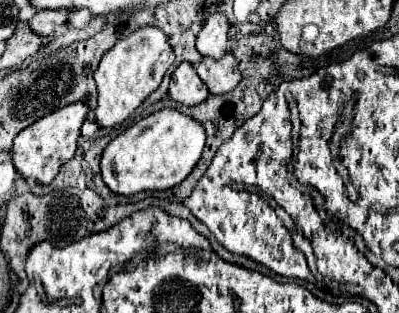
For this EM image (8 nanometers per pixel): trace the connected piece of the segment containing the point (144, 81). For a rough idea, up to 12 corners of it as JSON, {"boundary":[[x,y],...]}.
{"boundary":[[144,26],[102,56],[96,124],[124,122],[160,86],[174,50]]}

